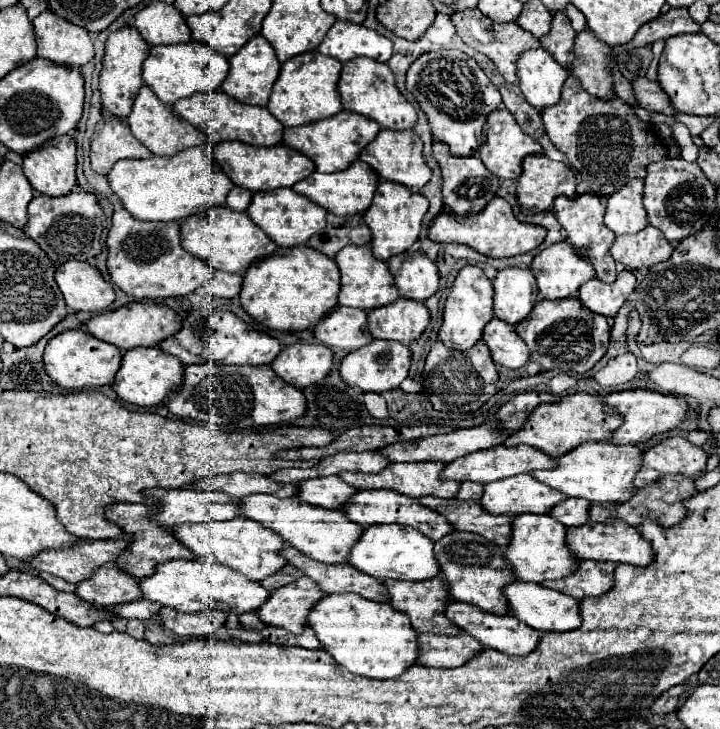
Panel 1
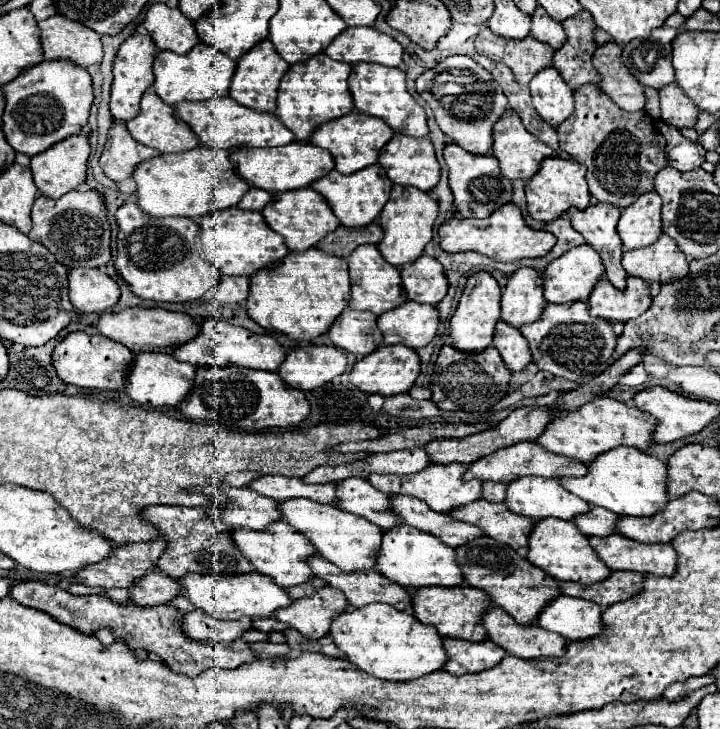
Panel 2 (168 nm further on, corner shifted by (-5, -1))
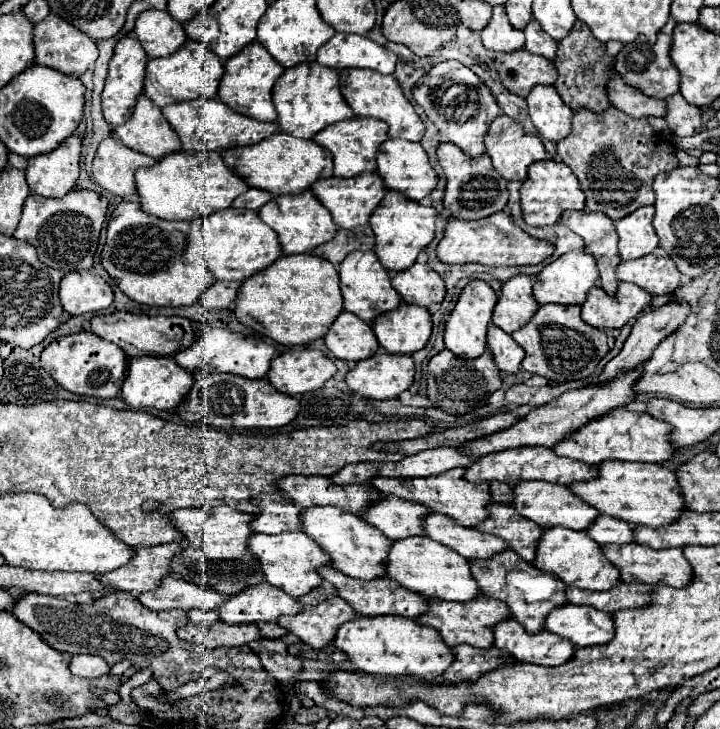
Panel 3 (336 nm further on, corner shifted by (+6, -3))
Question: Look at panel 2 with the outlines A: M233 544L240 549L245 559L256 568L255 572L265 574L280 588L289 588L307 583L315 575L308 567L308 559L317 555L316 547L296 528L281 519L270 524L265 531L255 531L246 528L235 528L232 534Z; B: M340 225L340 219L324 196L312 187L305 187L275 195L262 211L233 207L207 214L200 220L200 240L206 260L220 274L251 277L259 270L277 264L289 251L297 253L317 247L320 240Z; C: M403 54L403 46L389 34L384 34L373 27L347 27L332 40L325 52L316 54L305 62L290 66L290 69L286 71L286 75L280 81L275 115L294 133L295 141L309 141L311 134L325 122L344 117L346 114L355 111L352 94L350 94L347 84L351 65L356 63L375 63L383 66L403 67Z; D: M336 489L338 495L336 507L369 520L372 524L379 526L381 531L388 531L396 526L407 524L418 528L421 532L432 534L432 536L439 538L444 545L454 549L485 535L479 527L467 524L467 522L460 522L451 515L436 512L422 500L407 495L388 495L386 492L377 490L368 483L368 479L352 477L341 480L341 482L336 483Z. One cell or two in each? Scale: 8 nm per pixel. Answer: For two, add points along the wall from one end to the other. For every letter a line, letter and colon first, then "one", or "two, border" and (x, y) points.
A: one
B: two, border (262, 211), (265, 222), (281, 235), (289, 250)
C: two, border (324, 52), (333, 59), (350, 65)
D: two, border (391, 495), (391, 509), (403, 523)

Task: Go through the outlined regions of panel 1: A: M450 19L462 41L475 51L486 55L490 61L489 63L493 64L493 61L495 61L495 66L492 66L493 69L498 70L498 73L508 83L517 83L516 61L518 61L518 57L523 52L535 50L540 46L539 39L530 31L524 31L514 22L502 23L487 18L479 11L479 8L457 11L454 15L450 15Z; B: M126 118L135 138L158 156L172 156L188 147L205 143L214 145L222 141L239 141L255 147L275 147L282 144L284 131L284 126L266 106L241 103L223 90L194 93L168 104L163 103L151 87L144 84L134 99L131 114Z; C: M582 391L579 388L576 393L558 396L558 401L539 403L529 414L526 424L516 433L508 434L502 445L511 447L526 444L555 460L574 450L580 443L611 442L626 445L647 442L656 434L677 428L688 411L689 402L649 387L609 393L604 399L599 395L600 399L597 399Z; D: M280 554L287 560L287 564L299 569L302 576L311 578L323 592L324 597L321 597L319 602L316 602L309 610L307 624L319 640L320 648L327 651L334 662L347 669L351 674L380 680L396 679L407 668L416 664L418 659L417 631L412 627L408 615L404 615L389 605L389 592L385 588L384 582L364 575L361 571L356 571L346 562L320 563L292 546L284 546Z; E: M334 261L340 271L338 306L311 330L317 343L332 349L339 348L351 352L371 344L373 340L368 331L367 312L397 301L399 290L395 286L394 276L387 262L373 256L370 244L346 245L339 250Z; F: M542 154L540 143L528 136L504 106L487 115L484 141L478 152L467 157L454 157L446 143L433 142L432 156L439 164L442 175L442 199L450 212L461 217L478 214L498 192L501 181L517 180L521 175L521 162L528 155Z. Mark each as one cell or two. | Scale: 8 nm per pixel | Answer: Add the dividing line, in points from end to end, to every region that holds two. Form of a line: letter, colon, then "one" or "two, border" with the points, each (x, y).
A: one
B: two, border (172, 104), (175, 112), (196, 126), (204, 134), (207, 142)
C: two, border (604, 398), (605, 403), (621, 419), (620, 424), (609, 437), (610, 441)
D: two, border (324, 595), (351, 591), (370, 600), (387, 602)
E: two, border (338, 306), (358, 307), (366, 312)
F: two, border (477, 153), (481, 162), (500, 181)

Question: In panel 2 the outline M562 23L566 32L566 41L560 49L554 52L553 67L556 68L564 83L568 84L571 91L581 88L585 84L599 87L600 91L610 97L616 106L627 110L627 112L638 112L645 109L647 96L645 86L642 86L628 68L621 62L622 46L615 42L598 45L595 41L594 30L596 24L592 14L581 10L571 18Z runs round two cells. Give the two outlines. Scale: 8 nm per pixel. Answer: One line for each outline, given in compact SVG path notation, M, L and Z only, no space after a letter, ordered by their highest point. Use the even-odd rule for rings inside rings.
M581 10L579 14L561 23L567 39L554 52L553 67L571 91L576 91L585 84L599 87L601 76L592 62L592 55L599 46L595 41L594 30L597 27L592 14Z
M615 42L602 44L592 55L592 62L601 76L600 91L616 106L627 112L645 109L647 96L642 86L621 62L622 46Z

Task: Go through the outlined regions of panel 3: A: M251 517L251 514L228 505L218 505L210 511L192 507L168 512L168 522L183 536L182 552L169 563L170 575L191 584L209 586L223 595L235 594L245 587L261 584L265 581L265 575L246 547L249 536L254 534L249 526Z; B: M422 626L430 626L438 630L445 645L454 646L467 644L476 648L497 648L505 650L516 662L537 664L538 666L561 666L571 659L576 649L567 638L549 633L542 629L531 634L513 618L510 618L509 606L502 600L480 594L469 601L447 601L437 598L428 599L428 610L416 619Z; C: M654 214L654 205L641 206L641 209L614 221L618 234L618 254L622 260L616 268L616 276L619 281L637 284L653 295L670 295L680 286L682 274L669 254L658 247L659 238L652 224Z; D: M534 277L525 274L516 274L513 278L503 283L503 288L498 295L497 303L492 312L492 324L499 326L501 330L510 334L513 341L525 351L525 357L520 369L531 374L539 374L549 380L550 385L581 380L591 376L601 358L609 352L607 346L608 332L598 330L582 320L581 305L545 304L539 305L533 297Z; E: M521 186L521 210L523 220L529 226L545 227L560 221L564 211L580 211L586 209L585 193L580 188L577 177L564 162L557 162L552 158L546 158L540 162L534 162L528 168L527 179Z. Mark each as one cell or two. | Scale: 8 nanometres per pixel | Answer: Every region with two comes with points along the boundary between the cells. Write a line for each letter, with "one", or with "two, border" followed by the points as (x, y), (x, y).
A: one
B: two, border (509, 617), (502, 618), (492, 626), (492, 647)
C: two, border (658, 247), (655, 247), (645, 255), (622, 261)
D: two, border (540, 305), (527, 323), (510, 334)
E: one

